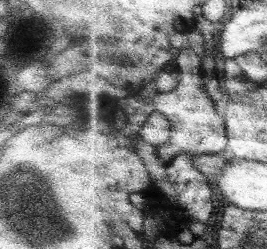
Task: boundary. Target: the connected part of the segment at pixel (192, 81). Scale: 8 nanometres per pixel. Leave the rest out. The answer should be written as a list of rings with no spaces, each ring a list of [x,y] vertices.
[[[191,48],[181,49],[177,57],[180,72],[179,89],[172,92],[160,92],[152,95],[150,102],[157,111],[163,112],[173,124],[171,139],[164,146],[158,147],[158,157],[166,163],[172,162],[182,153],[213,155],[229,152],[230,134],[226,116],[219,115],[215,100],[206,89],[204,78],[204,59]]]

